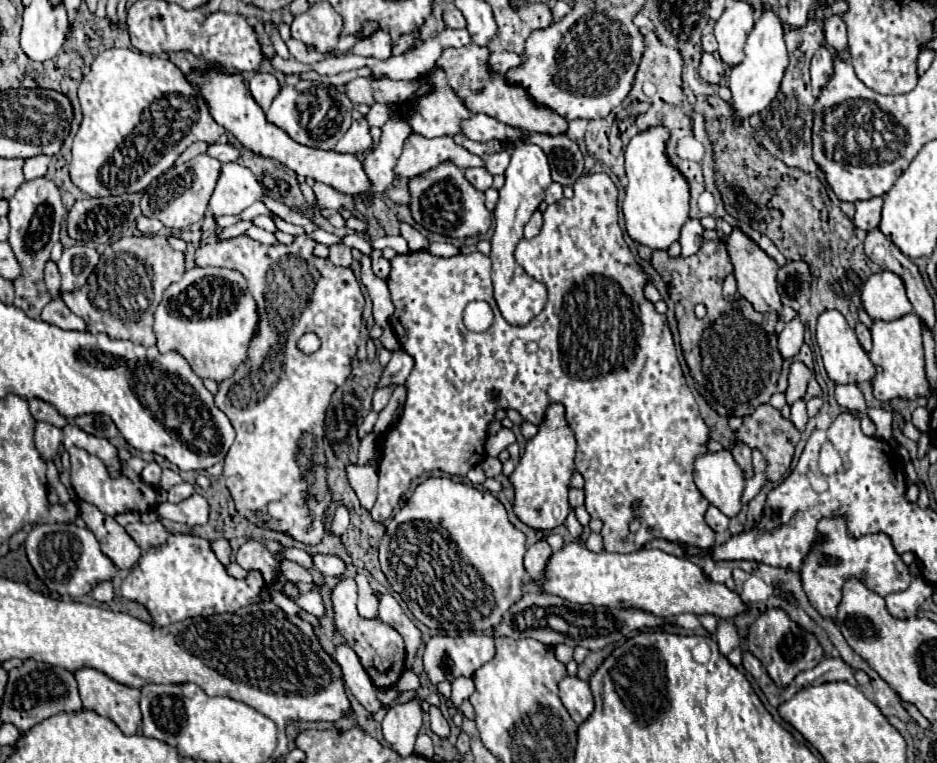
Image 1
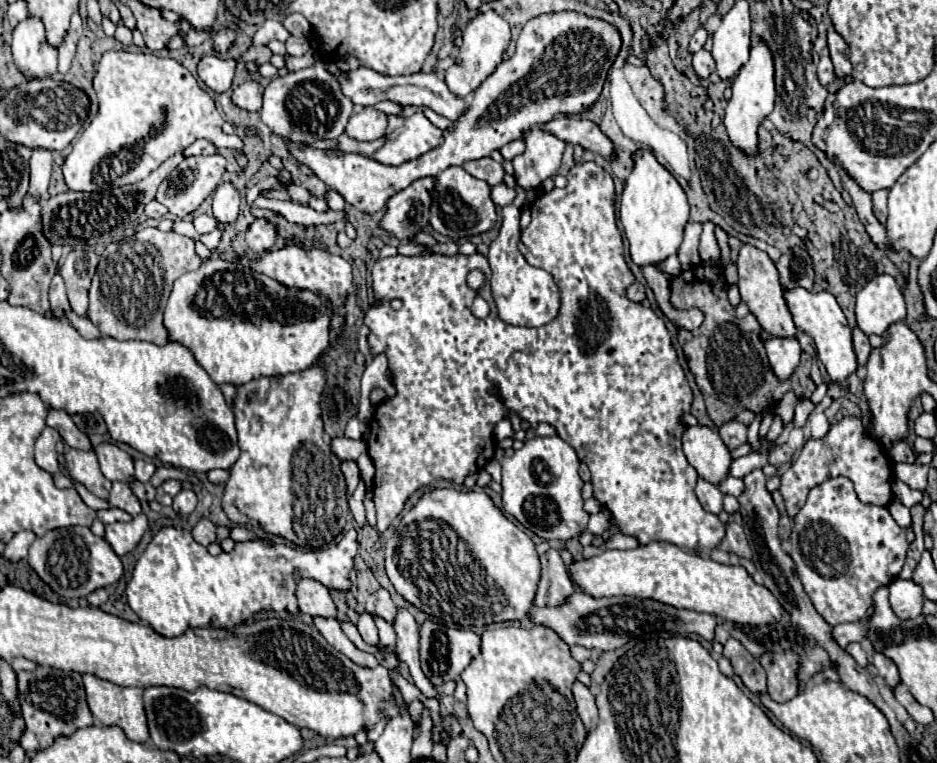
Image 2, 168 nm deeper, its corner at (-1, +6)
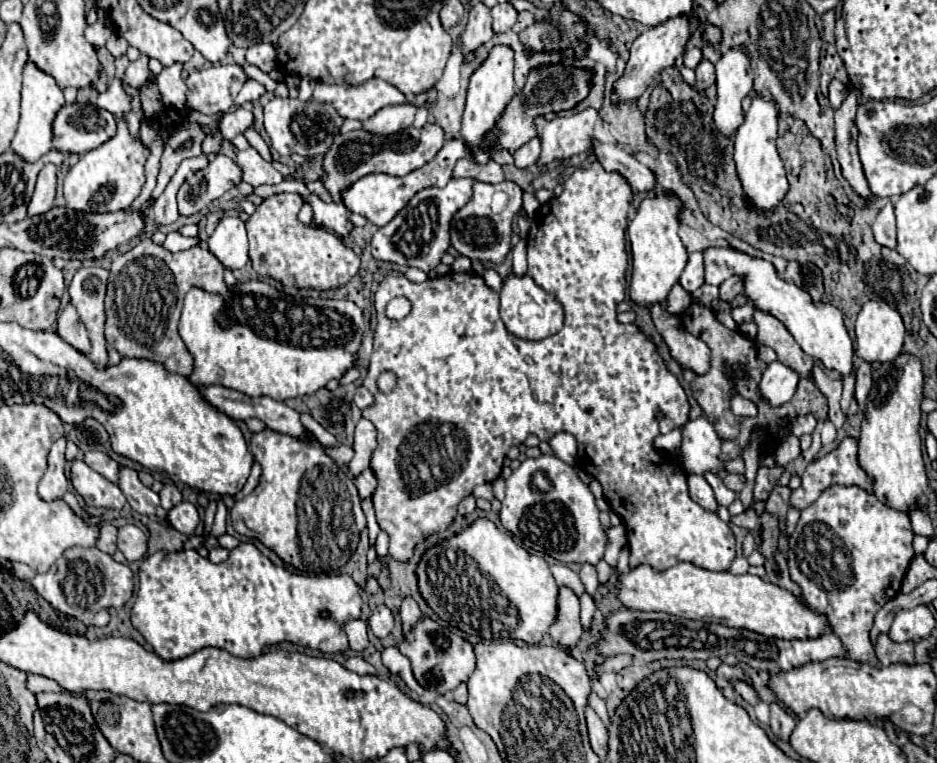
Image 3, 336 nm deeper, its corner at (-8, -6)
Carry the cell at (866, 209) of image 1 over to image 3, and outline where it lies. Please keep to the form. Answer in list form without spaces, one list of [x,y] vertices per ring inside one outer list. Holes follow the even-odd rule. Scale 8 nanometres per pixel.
[[[886,203],[878,217],[874,219],[874,239],[876,243],[880,243],[882,247],[888,247],[888,249],[894,249],[896,247],[896,221],[894,221],[894,207],[892,203]]]

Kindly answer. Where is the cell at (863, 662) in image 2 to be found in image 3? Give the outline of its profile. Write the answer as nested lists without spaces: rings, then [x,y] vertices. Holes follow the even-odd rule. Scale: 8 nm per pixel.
[[[830,485],[802,511],[794,533],[788,539],[788,569],[800,587],[804,601],[824,613],[832,631],[848,647],[848,657],[878,665],[870,629],[874,615],[886,601],[900,593],[900,583],[914,557],[912,527],[904,513],[880,503],[872,493],[850,485]],[[840,539],[850,553],[850,569],[840,569]],[[820,543],[830,543],[832,551],[820,551]]]

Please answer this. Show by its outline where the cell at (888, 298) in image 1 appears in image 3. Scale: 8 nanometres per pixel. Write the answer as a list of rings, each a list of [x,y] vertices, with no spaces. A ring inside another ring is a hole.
[[[868,301],[860,309],[858,319],[856,319],[856,355],[868,363],[894,361],[902,351],[904,335],[906,335],[906,329],[896,309],[888,307],[884,301]]]

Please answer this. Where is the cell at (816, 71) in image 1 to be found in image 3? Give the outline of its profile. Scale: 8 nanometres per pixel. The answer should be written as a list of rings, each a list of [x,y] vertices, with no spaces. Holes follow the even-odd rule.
[[[834,79],[834,81],[830,83],[830,105],[832,105],[834,109],[838,109],[838,107],[842,105],[844,97],[846,97],[846,87],[844,87],[838,79]]]

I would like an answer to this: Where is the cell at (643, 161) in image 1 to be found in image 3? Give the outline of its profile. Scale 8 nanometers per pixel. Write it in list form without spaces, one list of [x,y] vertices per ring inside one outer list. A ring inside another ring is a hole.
[[[660,195],[644,199],[638,213],[628,225],[630,249],[632,249],[632,279],[630,279],[630,299],[640,307],[650,307],[654,303],[666,301],[670,289],[678,283],[678,277],[688,261],[686,247],[678,237],[678,215],[682,203],[674,195]]]

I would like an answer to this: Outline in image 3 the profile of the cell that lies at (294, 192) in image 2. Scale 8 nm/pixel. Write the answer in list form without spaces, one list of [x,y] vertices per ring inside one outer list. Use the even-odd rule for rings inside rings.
[[[278,193],[278,195],[262,199],[262,203],[256,207],[256,211],[246,221],[252,267],[260,277],[270,277],[270,279],[282,283],[284,287],[316,289],[316,291],[338,289],[338,287],[346,285],[358,273],[360,257],[337,235],[298,221],[296,215],[298,215],[302,205],[304,205],[304,201],[298,193]]]

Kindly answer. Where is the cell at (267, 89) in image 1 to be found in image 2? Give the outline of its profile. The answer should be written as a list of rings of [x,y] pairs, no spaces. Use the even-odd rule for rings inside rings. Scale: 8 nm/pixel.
[[[247,79],[243,85],[239,85],[233,91],[233,103],[247,111],[259,111],[263,103],[263,93],[259,83],[255,79]]]

